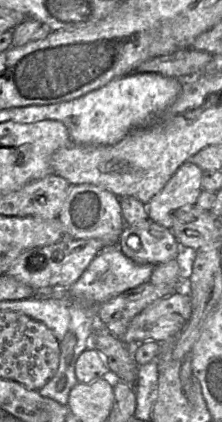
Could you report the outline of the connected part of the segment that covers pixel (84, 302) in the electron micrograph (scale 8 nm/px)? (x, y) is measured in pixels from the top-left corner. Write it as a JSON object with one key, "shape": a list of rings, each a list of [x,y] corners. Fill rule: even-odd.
{"shape":[[[119,246],[106,247],[98,253],[79,279],[69,287],[70,315],[69,329],[60,342],[60,362],[54,377],[38,392],[45,398],[52,399],[61,405],[67,405],[70,390],[78,383],[75,364],[83,351],[91,346],[91,334],[95,316],[94,306],[139,286],[150,280],[153,264],[136,263],[123,254]]]}

